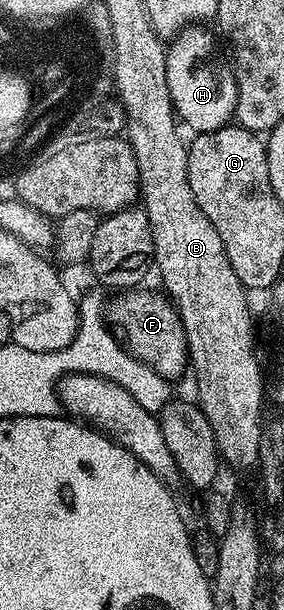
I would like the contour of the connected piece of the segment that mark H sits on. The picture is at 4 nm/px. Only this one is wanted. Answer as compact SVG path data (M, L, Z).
M205 26L183 28L166 47L166 84L174 114L191 127L191 132L215 131L227 126L238 104L238 84L227 60L214 52L214 39Z

